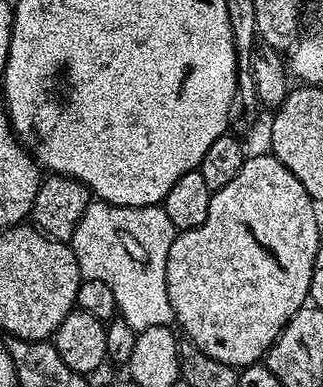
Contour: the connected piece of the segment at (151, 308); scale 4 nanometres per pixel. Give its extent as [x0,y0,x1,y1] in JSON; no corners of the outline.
[70,199,177,333]

